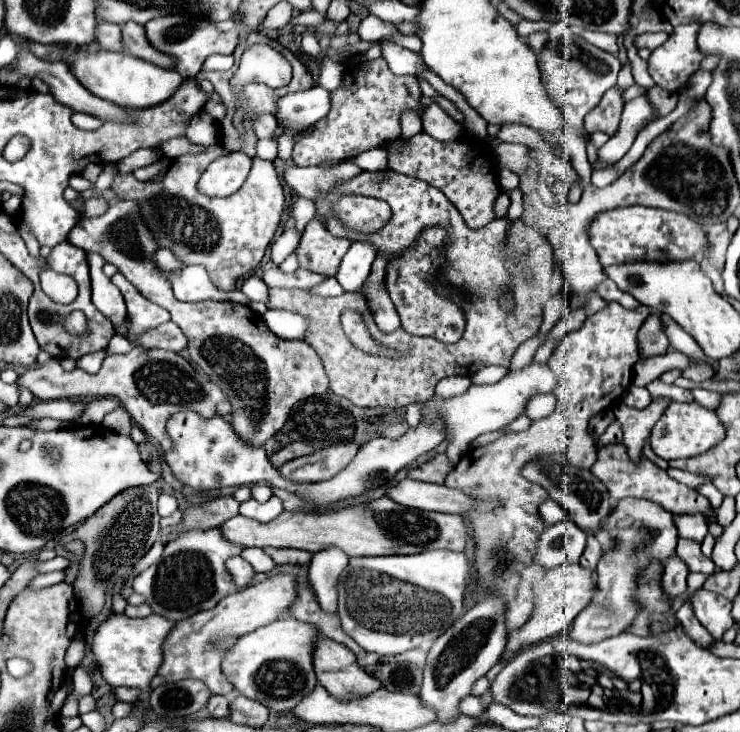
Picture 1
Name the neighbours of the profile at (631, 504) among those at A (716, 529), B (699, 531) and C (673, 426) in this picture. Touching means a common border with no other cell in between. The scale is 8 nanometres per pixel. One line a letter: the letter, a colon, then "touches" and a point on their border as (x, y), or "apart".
A: touches (648, 499)
B: touches (676, 526)
C: apart

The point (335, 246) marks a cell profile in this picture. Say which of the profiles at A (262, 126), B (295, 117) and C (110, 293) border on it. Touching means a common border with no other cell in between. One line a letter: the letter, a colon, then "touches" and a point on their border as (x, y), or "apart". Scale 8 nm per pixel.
A: apart
B: apart
C: apart

